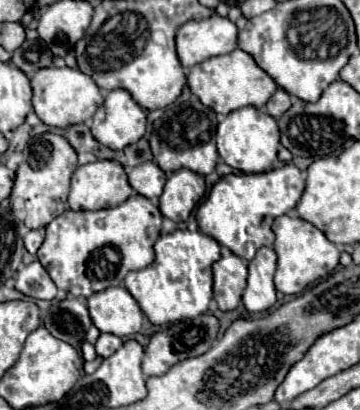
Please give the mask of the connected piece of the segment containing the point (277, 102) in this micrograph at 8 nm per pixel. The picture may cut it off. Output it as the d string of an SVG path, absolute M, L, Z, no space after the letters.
M277 88L277 92L275 92L275 94L269 98L269 102L265 104L265 112L271 114L273 118L279 118L283 112L289 110L289 106L291 106L291 98L289 98L289 94L287 94L285 90Z

